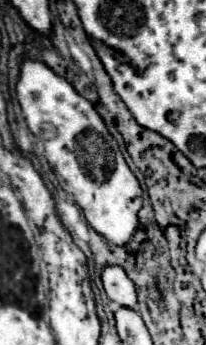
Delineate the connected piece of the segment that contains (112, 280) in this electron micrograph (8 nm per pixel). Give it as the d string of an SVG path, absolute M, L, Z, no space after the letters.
M107 266L103 270L103 288L109 296L109 300L117 302L119 306L125 308L137 308L137 292L133 282L127 278L125 270L121 270L121 266Z

